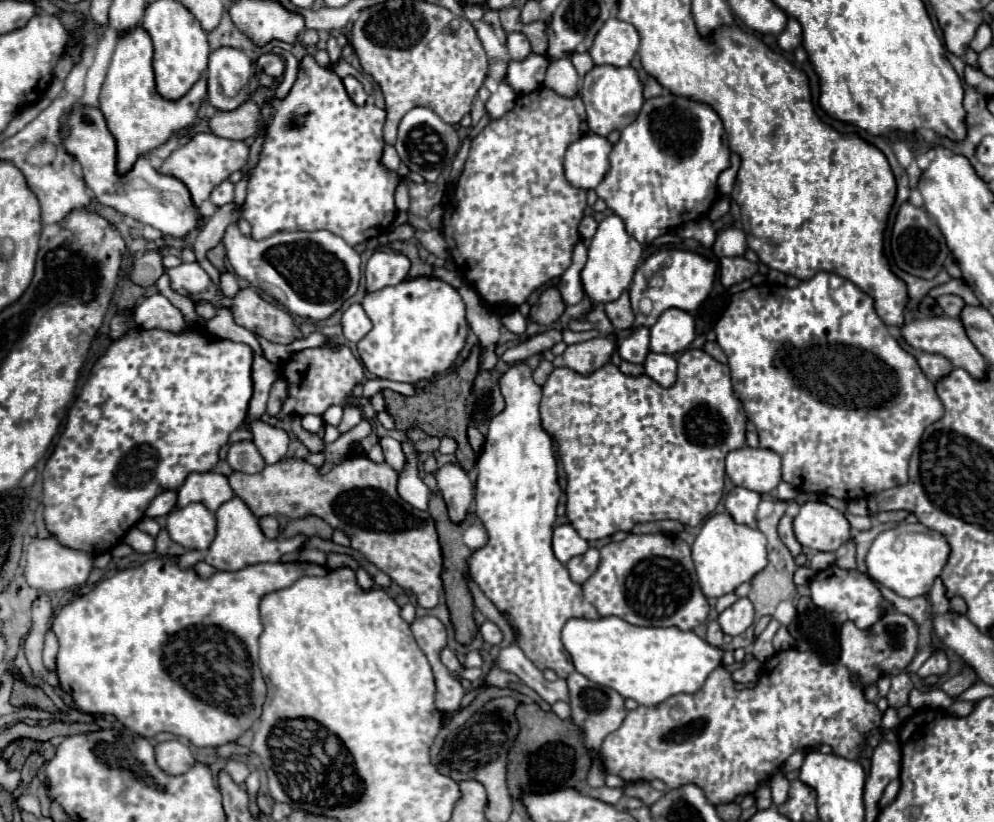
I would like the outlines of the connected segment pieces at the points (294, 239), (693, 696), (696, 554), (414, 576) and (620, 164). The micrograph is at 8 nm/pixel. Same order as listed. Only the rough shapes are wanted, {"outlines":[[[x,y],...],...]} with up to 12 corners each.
{"outlines":[[[231,223],[233,271],[291,315],[325,321],[359,289],[331,231],[255,241]],[[839,663],[717,667],[601,745],[625,781],[753,795],[815,743],[857,759],[881,723]],[[711,515],[691,551],[705,597],[767,565],[765,535]],[[291,457],[231,489],[257,519],[321,517],[433,609],[435,521],[383,461]],[[663,93],[595,191],[645,245],[717,203],[707,103]]]}

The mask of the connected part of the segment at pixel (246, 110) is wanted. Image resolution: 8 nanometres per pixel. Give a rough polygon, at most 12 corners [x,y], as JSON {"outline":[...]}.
{"outline":[[245,101],[209,119],[211,133],[251,139],[259,127],[259,107]]}

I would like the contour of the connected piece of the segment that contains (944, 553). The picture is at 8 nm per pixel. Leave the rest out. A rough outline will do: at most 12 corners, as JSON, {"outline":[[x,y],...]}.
{"outline":[[901,523],[875,537],[867,573],[901,597],[929,593],[941,533]]}

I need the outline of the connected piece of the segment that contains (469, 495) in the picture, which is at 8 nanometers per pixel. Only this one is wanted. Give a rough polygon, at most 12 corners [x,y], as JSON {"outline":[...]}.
{"outline":[[459,465],[437,469],[437,485],[451,521],[463,521],[473,499],[469,475]]}

